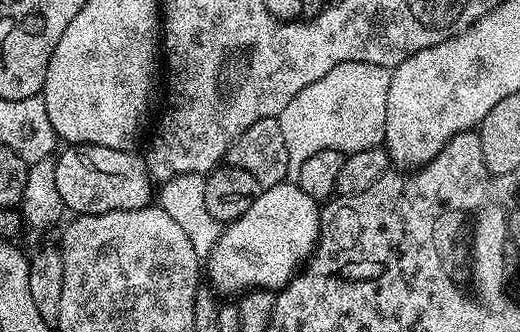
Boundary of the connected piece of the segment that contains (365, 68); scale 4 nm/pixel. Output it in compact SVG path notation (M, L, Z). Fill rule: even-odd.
M341 62L341 66L333 66L325 78L317 78L285 110L277 117L281 126L281 135L285 137L285 146L289 149L288 177L298 177L305 158L317 154L317 150L337 150L344 154L380 147L387 135L385 126L385 106L389 102L389 82L391 72L381 66L373 66L369 62Z

